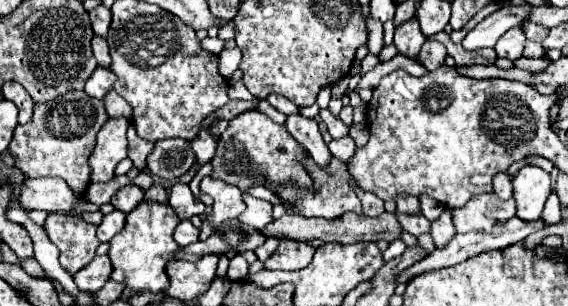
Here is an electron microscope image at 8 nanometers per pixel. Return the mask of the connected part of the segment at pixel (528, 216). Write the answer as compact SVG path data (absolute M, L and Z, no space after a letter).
M524 167L514 177L514 199L518 203L518 219L538 221L548 195L552 193L550 175L540 167Z

